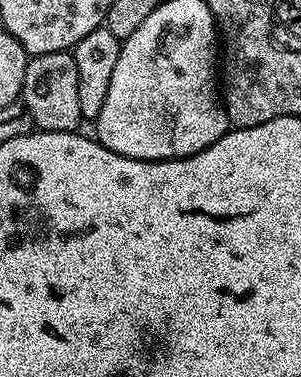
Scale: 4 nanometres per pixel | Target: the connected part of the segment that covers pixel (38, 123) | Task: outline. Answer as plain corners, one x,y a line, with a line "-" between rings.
70,51
41,54
28,59
21,104
27,107
36,129
41,132
74,132
84,123
77,102
77,62

